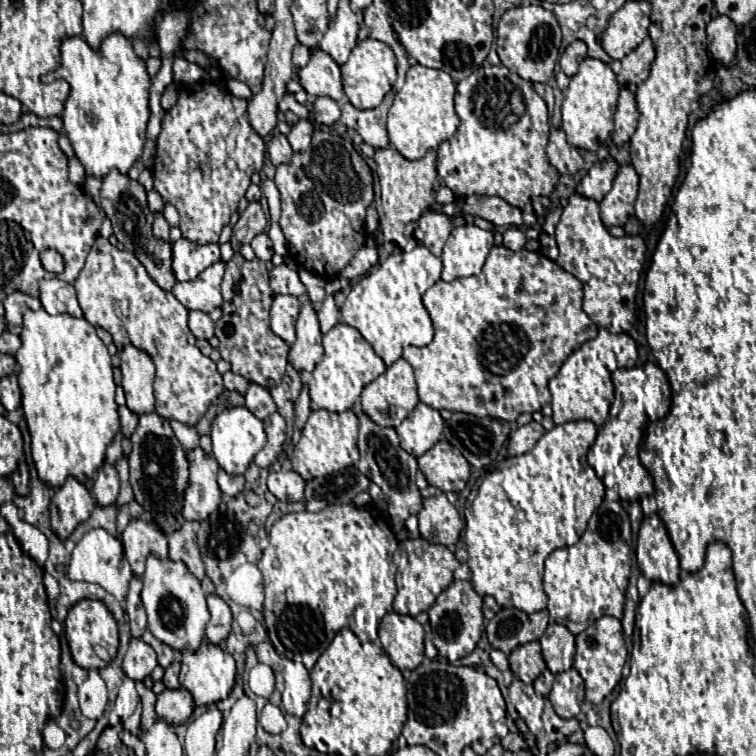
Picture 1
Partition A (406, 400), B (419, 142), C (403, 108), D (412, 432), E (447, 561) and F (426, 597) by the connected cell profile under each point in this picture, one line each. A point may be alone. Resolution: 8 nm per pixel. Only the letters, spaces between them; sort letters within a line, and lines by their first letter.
A
B C
D
E F

